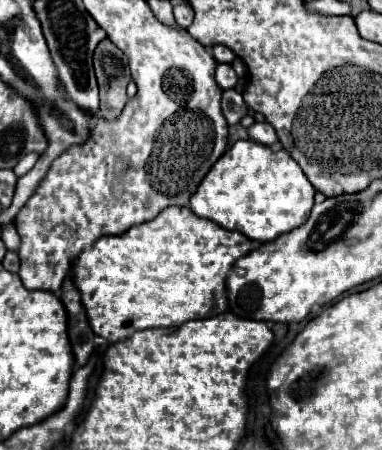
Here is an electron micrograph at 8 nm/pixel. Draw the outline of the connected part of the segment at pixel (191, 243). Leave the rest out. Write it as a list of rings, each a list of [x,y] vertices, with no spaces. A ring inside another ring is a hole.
[[[168,206],[146,224],[136,224],[120,236],[102,236],[92,246],[80,250],[72,262],[70,278],[74,278],[72,282],[80,292],[94,334],[108,342],[120,342],[142,328],[178,326],[188,320],[210,318],[228,310],[226,274],[230,266],[250,250],[252,242],[246,236],[224,230],[210,220],[202,220],[186,206]]]

